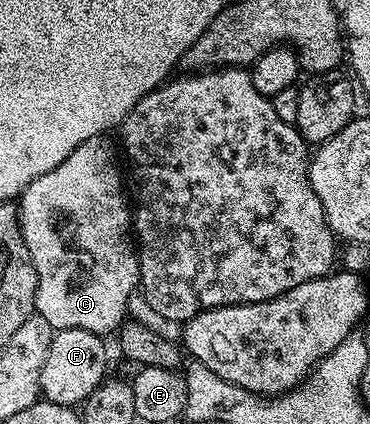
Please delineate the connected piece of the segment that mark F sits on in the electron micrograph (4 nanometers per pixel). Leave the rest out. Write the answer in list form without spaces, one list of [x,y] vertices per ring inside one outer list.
[[[88,329],[55,331],[52,345],[48,345],[48,358],[40,369],[41,398],[61,407],[77,408],[107,378],[106,347],[103,336]]]

